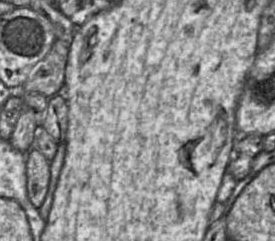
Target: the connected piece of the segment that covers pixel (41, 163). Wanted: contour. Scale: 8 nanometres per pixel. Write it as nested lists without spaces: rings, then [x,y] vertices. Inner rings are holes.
[[[31,148],[26,153],[27,194],[35,208],[39,208],[47,194],[50,180],[50,161],[40,151]]]

